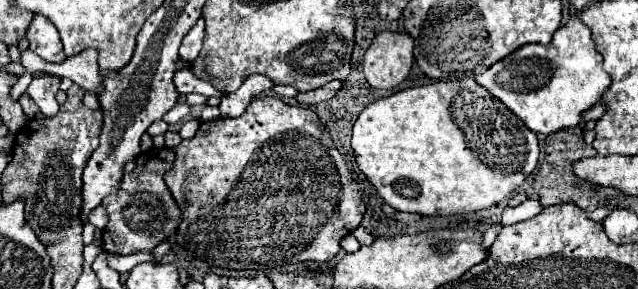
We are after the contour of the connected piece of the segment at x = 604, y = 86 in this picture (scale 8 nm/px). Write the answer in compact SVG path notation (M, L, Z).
M578 16L560 26L548 46L522 46L476 76L476 82L502 100L532 132L544 136L582 124L582 114L598 104L612 84L602 68L602 56L590 38L590 28Z

